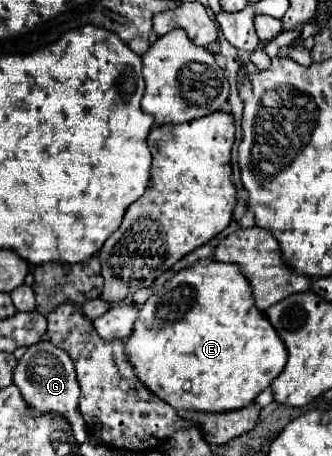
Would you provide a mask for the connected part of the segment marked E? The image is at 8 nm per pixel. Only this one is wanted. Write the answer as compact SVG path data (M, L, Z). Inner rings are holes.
M216 260L196 262L194 266L176 272L172 276L172 280L164 282L148 298L148 302L140 310L138 322L134 324L132 336L126 342L126 354L128 354L128 360L132 362L138 378L142 380L142 384L150 392L154 392L156 396L160 396L160 400L168 402L176 410L196 410L196 412L226 412L226 410L236 410L236 408L244 408L244 406L252 404L254 398L284 370L284 364L288 360L286 358L288 354L286 354L284 342L280 340L278 332L272 328L272 324L270 324L270 320L266 318L264 312L256 312L256 304L252 304L252 290L248 288L248 280L244 280L244 276L240 276L240 268L236 268L236 264L220 264Z

